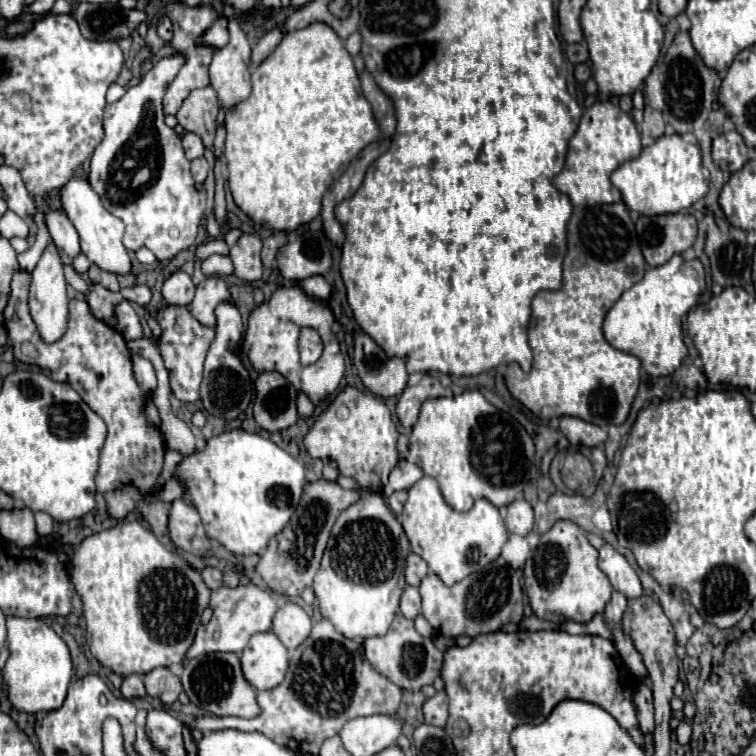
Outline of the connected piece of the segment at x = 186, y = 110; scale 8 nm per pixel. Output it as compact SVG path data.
M206 86L206 88L190 92L182 108L178 110L176 118L186 132L198 134L204 146L212 150L214 134L216 134L216 112L218 112L216 92L212 86Z

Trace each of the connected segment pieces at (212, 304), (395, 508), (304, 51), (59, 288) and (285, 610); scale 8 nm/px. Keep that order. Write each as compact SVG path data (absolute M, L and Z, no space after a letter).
M210 276L198 284L196 296L190 302L190 312L200 324L214 328L216 326L214 310L220 302L228 302L228 300L230 300L228 284L218 276Z
M400 490L400 492L394 492L392 496L388 496L388 506L392 508L392 512L398 516L402 514L402 508L404 508L404 502L408 498L408 492L406 490Z
M324 22L284 34L276 50L252 72L252 94L226 112L226 130L224 156L234 202L256 224L286 232L314 220L322 210L322 194L342 174L344 160L356 158L362 148L380 138L380 126L362 96L352 56Z
M50 242L36 268L32 270L32 284L30 284L30 314L38 326L38 332L44 342L56 342L62 338L68 326L68 290L66 290L66 278L62 270L62 258L60 250L56 248L54 242Z
M288 602L282 608L278 608L272 624L272 632L280 638L280 642L288 650L294 650L296 646L300 646L300 642L308 638L310 628L312 628L310 616L304 612L304 608L300 608L294 602Z

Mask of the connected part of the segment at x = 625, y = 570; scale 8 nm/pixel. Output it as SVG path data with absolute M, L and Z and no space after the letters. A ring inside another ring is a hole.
M604 544L600 548L598 564L600 564L600 570L610 578L614 590L624 594L628 600L642 596L642 586L636 570L610 544Z

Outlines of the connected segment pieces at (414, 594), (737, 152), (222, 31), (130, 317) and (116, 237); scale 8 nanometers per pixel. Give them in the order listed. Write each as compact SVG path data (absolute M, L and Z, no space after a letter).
M406 586L404 594L402 594L402 600L400 600L400 612L408 620L414 620L420 614L420 594L418 594L418 588Z
M732 130L728 134L720 134L712 142L712 158L714 164L724 172L736 172L748 162L748 148L742 136Z
M222 16L198 42L204 44L204 46L214 46L214 48L224 48L230 40L230 34L228 34L228 20Z
M120 302L116 306L116 316L118 316L118 326L116 330L126 338L126 340L138 340L144 336L144 330L142 330L142 324L140 324L140 318L138 314L134 312L132 304L130 302Z
M72 178L62 190L62 206L66 210L66 216L74 224L74 228L80 234L80 246L86 258L96 264L100 270L112 272L112 274L130 274L132 272L132 260L128 250L122 244L124 236L124 224L112 216L100 202L98 194L92 190L90 182L86 178Z

